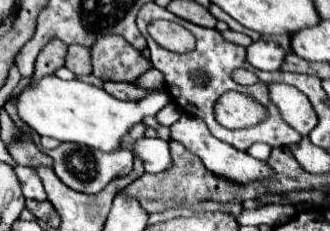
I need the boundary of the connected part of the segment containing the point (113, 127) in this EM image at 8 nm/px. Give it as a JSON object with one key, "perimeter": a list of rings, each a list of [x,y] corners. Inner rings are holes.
{"perimeter":[[[55,75],[43,77],[37,83],[27,85],[17,97],[17,115],[23,123],[27,123],[39,135],[47,135],[59,141],[71,141],[89,145],[101,151],[119,149],[121,137],[145,115],[155,115],[167,103],[171,103],[169,93],[165,89],[157,89],[141,101],[119,101],[105,93],[99,87],[83,83],[79,79],[63,81]]]}

